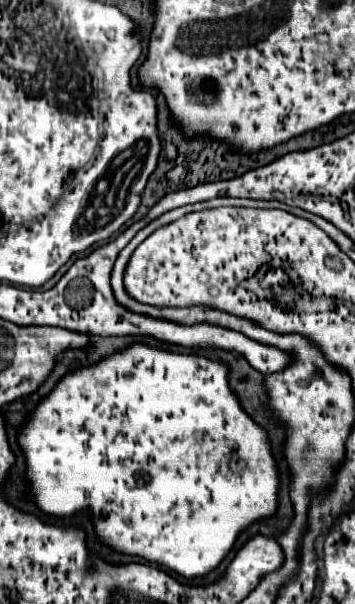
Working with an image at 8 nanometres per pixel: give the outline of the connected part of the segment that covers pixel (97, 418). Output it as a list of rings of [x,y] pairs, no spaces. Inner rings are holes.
[[[132,345],[124,351],[118,351],[92,367],[84,367],[76,373],[66,375],[46,399],[38,403],[34,413],[30,415],[28,423],[18,435],[18,443],[26,453],[26,477],[32,487],[34,503],[50,515],[76,515],[84,509],[92,511],[94,515],[94,529],[98,537],[108,543],[110,547],[142,555],[152,565],[164,567],[168,571],[176,571],[182,577],[202,577],[210,569],[214,569],[226,553],[232,549],[238,533],[252,525],[262,517],[274,515],[278,501],[276,491],[279,487],[279,473],[276,461],[271,452],[271,442],[268,433],[260,425],[256,425],[251,417],[240,409],[236,395],[228,387],[228,367],[220,361],[210,361],[202,355],[180,355],[180,353],[164,353],[156,347],[148,345]],[[104,515],[106,519],[98,519]]]

